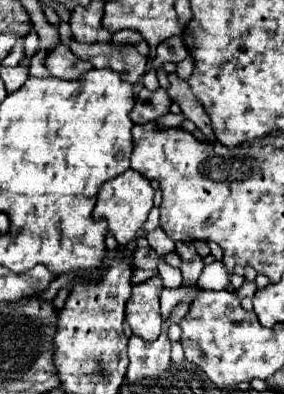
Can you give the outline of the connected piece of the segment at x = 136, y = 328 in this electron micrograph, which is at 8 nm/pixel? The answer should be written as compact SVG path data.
M155 275L145 283L133 285L133 291L127 301L125 319L131 325L133 333L145 341L155 341L161 331L161 313L159 313L161 289L163 281L159 275Z

